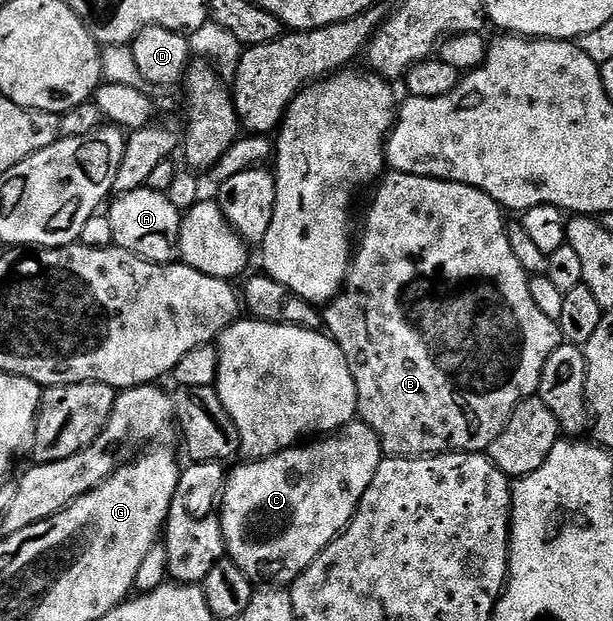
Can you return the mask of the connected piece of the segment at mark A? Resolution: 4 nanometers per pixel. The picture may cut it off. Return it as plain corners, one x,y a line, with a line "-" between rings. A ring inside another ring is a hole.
138,187
136,191
130,191
116,198
116,203
110,204
106,212
109,217
109,225
113,225
113,244
116,247
125,249
137,257
141,257
150,263
173,263
179,259
179,234
181,233
181,221
183,215
169,201
166,193
161,191
152,191
150,187

